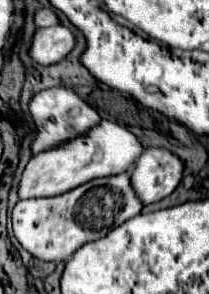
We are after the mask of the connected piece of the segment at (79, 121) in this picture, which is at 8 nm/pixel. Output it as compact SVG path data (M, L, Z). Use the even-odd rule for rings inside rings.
M51 87L37 93L31 99L29 109L37 125L37 139L31 145L33 155L45 151L47 147L55 147L55 143L63 143L63 139L73 139L73 135L83 135L83 131L91 129L95 123L101 121L99 111L91 103L83 101L71 87Z

